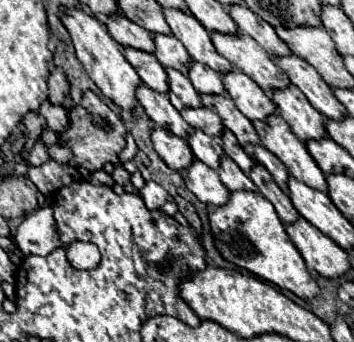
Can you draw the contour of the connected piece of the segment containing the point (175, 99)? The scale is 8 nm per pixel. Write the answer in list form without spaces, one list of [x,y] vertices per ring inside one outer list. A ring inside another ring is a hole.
[[[166,68],[166,74],[168,74],[168,84],[170,84],[168,100],[176,110],[182,110],[186,106],[192,106],[192,108],[202,106],[198,92],[194,90],[190,80],[182,72],[178,72],[174,68]]]

